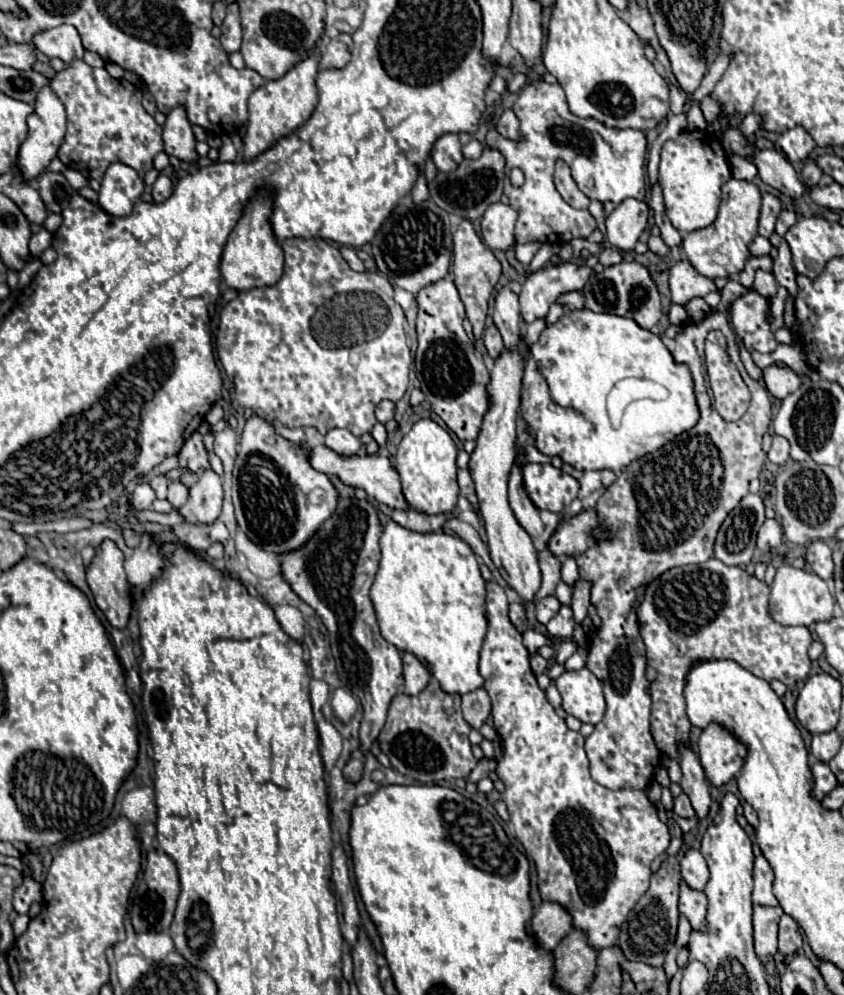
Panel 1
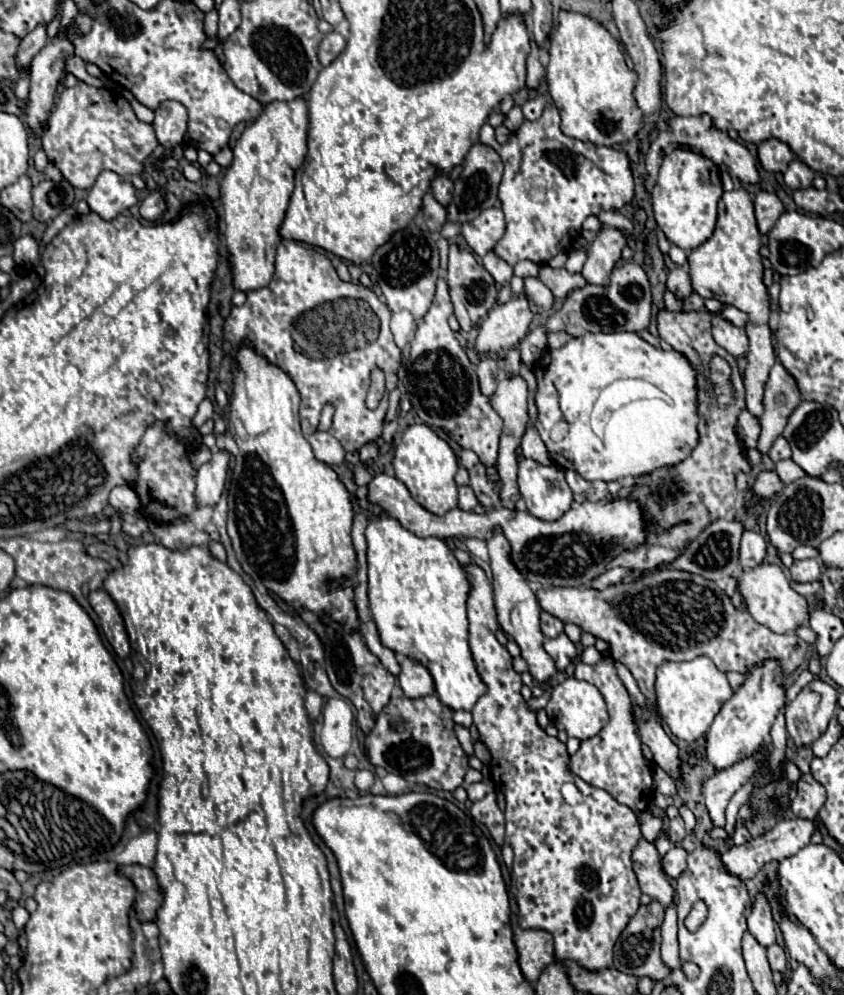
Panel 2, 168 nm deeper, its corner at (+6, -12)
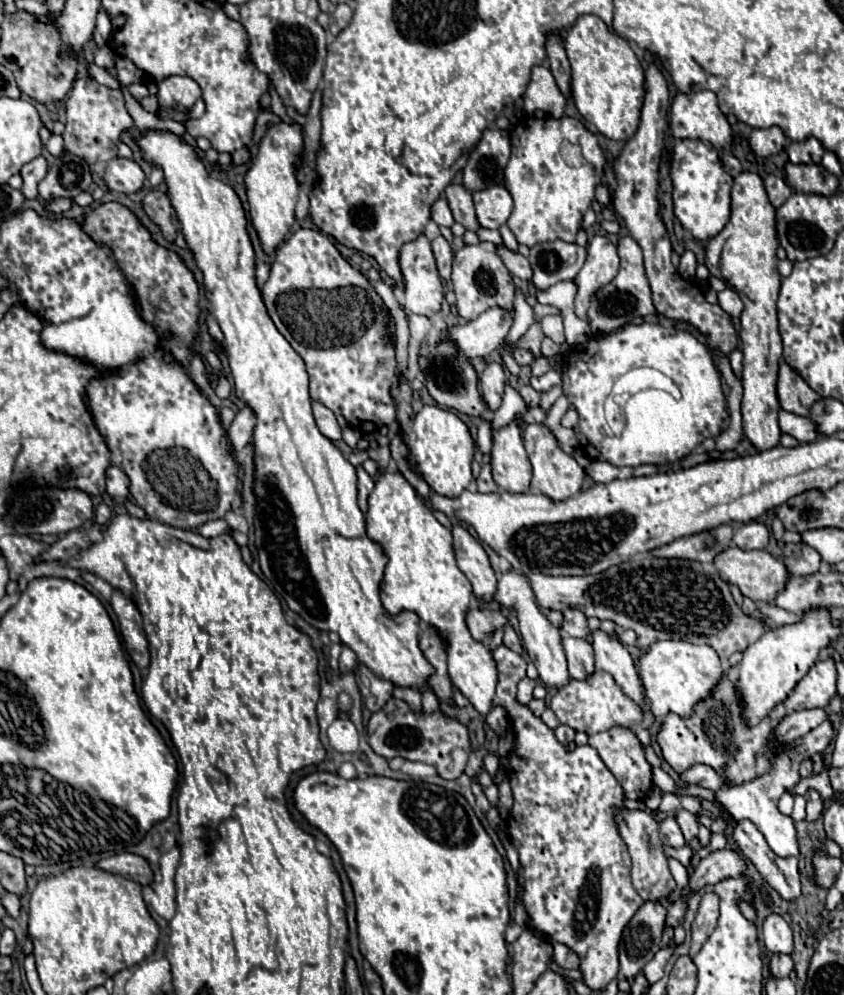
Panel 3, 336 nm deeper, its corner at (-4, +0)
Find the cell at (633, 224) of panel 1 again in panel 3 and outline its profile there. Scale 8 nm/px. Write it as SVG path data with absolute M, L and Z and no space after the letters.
M596 235L588 243L586 263L574 279L578 285L578 293L574 301L576 317L586 319L586 309L592 293L602 285L610 283L618 275L618 267L620 267L620 259L618 259L616 245L608 237Z

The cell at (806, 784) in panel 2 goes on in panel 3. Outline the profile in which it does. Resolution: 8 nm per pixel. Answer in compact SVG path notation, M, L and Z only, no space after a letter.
M810 789L810 791L804 795L804 799L806 799L806 819L808 819L808 821L818 819L818 817L822 815L822 811L824 811L820 793L814 791L814 789Z

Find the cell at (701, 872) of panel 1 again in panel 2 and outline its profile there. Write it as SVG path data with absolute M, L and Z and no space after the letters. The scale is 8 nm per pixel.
M672 847L664 857L662 857L662 867L668 877L680 877L680 871L686 867L686 857L688 853L682 847Z

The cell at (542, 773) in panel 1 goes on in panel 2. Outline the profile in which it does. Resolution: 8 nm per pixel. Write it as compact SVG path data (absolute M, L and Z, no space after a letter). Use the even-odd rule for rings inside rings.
M464 565L466 577L470 581L468 593L468 621L470 621L470 649L476 669L488 691L476 701L472 709L474 725L478 727L480 741L488 747L492 755L492 781L498 791L506 797L506 843L514 851L514 877L516 877L516 903L518 903L518 925L522 929L542 929L554 937L554 957L576 961L586 971L602 971L612 967L612 949L628 921L634 917L640 905L640 887L632 871L632 843L642 839L638 819L632 809L620 805L604 789L592 787L580 777L568 771L568 751L566 745L556 737L548 737L544 729L536 723L536 713L526 707L520 695L522 681L512 669L512 657L504 645L494 637L498 631L498 619L492 599L492 585L488 583L484 571L476 565ZM564 783L574 783L582 793L580 805L568 805L562 799L560 787Z

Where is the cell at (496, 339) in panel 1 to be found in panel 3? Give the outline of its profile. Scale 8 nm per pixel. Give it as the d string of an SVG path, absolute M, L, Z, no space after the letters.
M488 363L482 377L480 377L480 385L482 385L482 397L486 399L490 411L496 411L500 407L504 385L506 385L504 365L502 363Z

